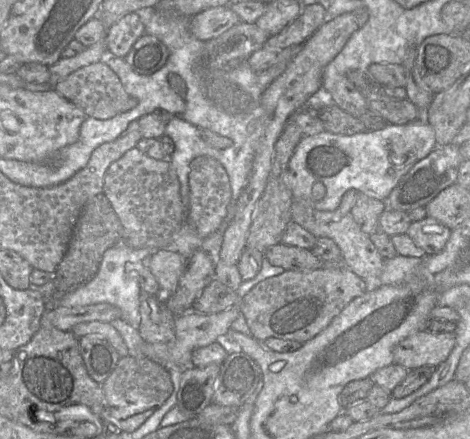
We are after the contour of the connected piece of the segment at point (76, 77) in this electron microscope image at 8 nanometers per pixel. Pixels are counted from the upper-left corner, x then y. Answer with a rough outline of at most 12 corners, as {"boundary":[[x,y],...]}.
{"boundary":[[104,60],[54,86],[86,116],[104,120],[129,99]]}

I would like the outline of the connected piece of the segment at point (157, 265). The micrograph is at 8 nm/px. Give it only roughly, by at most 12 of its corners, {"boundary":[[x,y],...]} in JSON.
{"boundary":[[160,249],[147,260],[163,295],[178,286],[187,260]]}

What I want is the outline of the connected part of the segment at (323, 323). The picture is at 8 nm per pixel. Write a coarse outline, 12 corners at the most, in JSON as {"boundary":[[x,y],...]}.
{"boundary":[[349,268],[265,279],[240,298],[251,335],[305,343],[366,293]]}

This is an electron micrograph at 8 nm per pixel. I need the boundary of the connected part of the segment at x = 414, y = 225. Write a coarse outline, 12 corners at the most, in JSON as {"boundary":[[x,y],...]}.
{"boundary":[[426,216],[406,234],[427,256],[443,250],[452,230]]}

